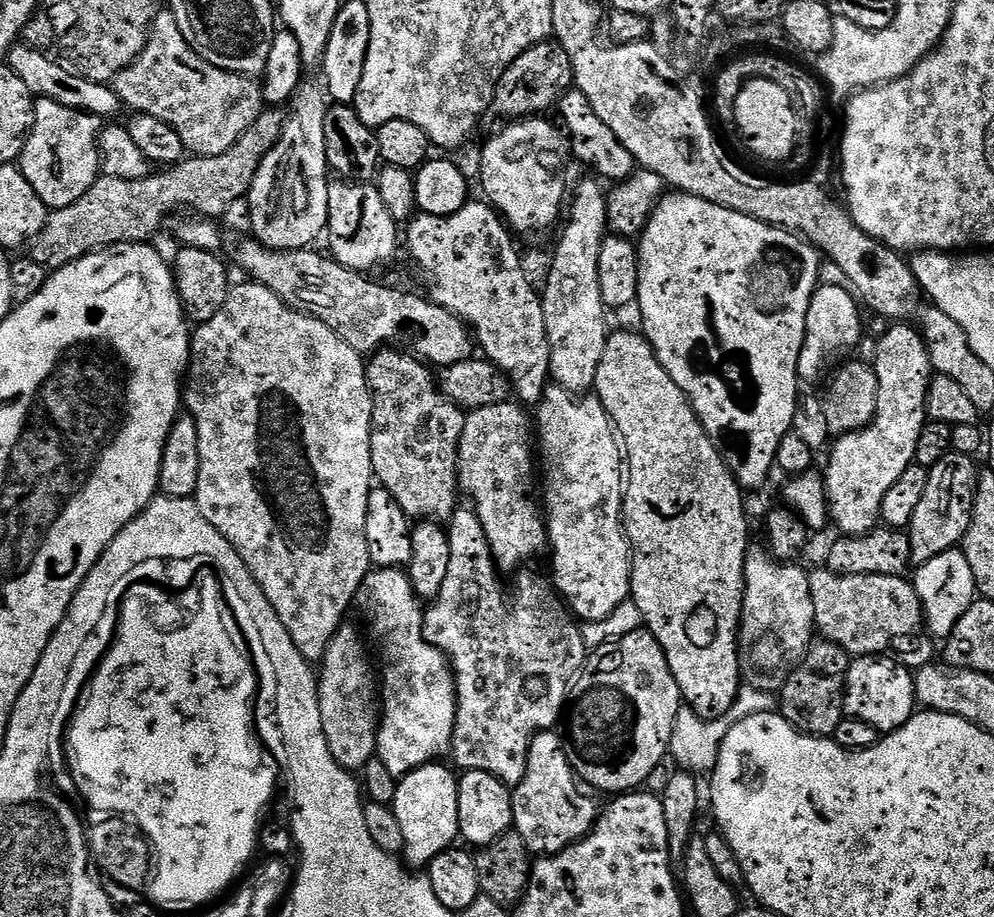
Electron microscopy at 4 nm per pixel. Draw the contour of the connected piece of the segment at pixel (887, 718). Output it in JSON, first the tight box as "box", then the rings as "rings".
{"box":[843,654,918,734],"rings":[[[881,654],[853,659],[844,678],[843,711],[853,720],[866,722],[880,734],[898,730],[918,708],[913,673],[888,658]]]}

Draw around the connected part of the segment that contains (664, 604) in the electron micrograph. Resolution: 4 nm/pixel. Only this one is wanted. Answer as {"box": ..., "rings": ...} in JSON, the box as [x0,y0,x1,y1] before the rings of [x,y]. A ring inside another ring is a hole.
{"box":[594,331,750,720],"rings":[[[613,331],[609,335],[606,346],[602,350],[602,362],[598,362],[598,374],[594,385],[594,395],[602,402],[606,414],[612,419],[613,429],[622,445],[623,455],[626,457],[626,487],[622,521],[624,533],[628,536],[632,551],[630,598],[638,606],[643,627],[654,634],[658,646],[664,651],[664,657],[670,666],[670,674],[674,674],[674,682],[678,682],[681,701],[687,707],[689,704],[693,708],[691,711],[703,720],[724,718],[729,715],[727,712],[731,710],[736,695],[739,694],[740,688],[742,689],[736,637],[740,631],[740,614],[744,605],[744,559],[750,551],[748,520],[744,517],[744,500],[740,497],[742,489],[736,483],[736,477],[732,475],[725,457],[721,455],[717,445],[700,425],[700,419],[696,416],[688,399],[685,398],[683,390],[672,381],[670,374],[666,374],[666,370],[658,362],[656,352],[648,337],[639,331],[636,332]]]}

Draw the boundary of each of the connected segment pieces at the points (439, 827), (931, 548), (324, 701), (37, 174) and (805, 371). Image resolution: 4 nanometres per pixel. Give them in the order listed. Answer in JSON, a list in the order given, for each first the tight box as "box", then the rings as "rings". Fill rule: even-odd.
[{"box":[390,762,460,870],"rings":[[[444,762],[423,764],[421,768],[415,768],[413,772],[407,772],[405,776],[399,777],[396,785],[396,793],[390,807],[398,818],[398,826],[402,830],[403,863],[412,870],[427,869],[431,860],[438,858],[438,854],[442,854],[447,848],[457,843],[460,835],[458,826],[458,786],[460,782],[457,773],[447,763],[445,764]]]},{"box":[906,450,976,565],"rings":[[[948,450],[936,465],[928,469],[926,490],[906,529],[913,565],[925,564],[930,562],[930,558],[938,558],[938,554],[953,551],[963,541],[970,526],[976,497],[976,462],[971,456]]]},{"box":[318,626,378,770],"rings":[[[342,626],[333,634],[332,641],[328,643],[328,649],[325,650],[323,661],[318,668],[322,730],[326,734],[326,742],[330,746],[330,754],[334,754],[334,762],[338,762],[340,767],[345,770],[351,770],[351,768],[363,770],[366,762],[373,760],[376,755],[378,680],[374,675],[374,668],[370,663],[370,656],[366,651],[366,644],[362,639],[361,633],[359,631],[356,633],[354,629],[348,627]]]},{"box":[18,100,102,210],"rings":[[[53,100],[35,101],[32,130],[24,141],[18,167],[49,210],[65,208],[70,206],[70,202],[78,202],[78,198],[82,198],[82,194],[94,186],[102,172],[98,147],[101,131],[101,121],[89,113],[75,112],[73,108]]]},{"box":[796,284,862,381],"rings":[[[828,284],[825,288],[824,285],[817,287],[808,307],[804,345],[796,367],[797,377],[801,381],[820,379],[823,381],[829,369],[841,359],[839,356],[843,352],[850,351],[851,353],[857,347],[857,342],[862,335],[859,311],[861,312],[858,301],[847,287],[841,286],[839,288],[836,284]],[[824,371],[826,371],[825,376]]]}]

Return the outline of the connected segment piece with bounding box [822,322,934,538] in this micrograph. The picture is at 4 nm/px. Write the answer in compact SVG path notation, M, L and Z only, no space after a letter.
M904 322L893 323L889 327L892 329L879 337L874 363L878 380L874 418L859 432L835 437L828 465L822 468L828 514L844 538L864 536L881 523L882 498L902 478L902 470L913 464L918 438L926 428L924 402L934 371L924 340L908 326Z

